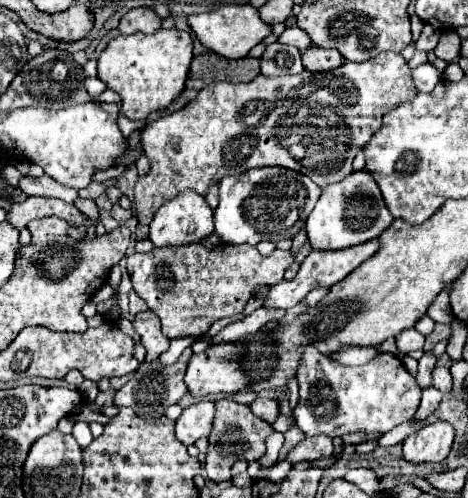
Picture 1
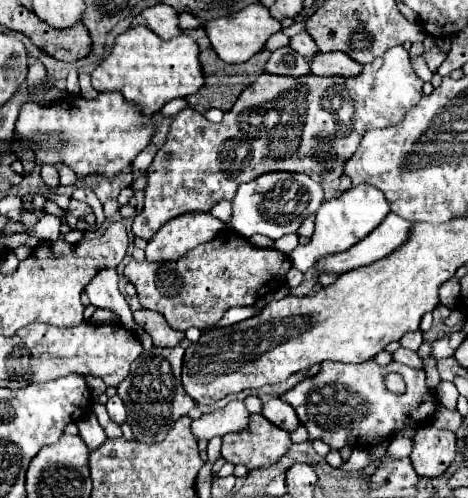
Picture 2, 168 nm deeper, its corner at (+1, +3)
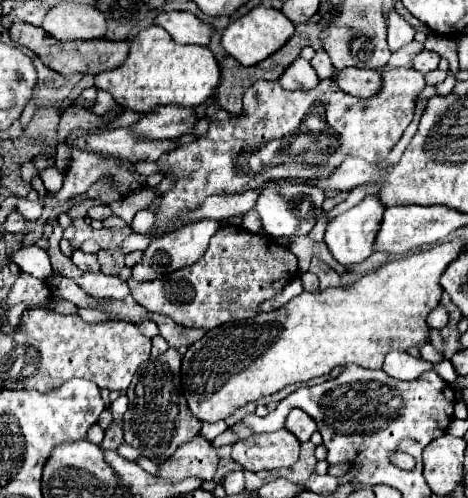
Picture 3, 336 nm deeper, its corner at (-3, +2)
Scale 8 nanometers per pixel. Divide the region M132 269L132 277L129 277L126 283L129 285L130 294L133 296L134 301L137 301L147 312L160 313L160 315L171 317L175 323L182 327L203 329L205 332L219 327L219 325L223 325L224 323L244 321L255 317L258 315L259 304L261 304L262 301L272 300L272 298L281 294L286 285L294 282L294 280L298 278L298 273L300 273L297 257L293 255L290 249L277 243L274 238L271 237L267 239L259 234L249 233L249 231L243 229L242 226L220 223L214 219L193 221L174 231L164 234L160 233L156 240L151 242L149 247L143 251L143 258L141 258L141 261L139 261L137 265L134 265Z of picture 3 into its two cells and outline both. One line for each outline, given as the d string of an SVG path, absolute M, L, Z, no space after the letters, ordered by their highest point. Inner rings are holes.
M201 219L183 225L174 231L160 233L159 236L150 243L149 247L143 251L143 258L133 266L132 276L137 281L152 281L152 279L161 279L168 273L178 271L182 267L194 265L198 259L201 259L209 246L211 237L215 235L223 226L214 219Z
M223 223L223 226L211 237L205 254L194 265L182 267L178 271L166 274L161 279L137 281L129 277L129 285L133 300L145 308L147 312L160 313L171 317L175 323L185 328L203 329L205 332L224 323L244 321L258 315L259 304L272 300L281 294L287 284L298 278L298 260L287 247L281 246L274 238L266 238L249 231L239 225Z

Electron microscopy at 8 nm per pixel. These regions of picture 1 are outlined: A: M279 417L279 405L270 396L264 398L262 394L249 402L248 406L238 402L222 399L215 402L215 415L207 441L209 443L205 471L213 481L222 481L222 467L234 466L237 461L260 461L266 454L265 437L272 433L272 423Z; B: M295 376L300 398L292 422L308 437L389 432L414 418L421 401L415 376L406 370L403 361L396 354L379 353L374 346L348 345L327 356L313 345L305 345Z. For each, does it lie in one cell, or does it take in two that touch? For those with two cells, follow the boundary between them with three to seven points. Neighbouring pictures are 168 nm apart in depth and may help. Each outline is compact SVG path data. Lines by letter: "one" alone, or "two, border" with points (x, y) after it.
A: two, border (248, 406), (253, 414), (271, 424)
B: two, border (379, 354), (376, 354), (370, 360), (360, 365), (342, 365), (328, 356)

